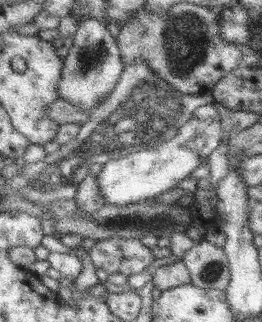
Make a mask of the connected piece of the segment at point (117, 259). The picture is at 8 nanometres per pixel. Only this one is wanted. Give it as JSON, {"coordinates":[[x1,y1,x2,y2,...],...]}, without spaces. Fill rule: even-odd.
{"coordinates":[[112,237,99,240,90,250,96,267,108,274,123,273,128,277,142,273,154,263,154,252,141,239]]}

